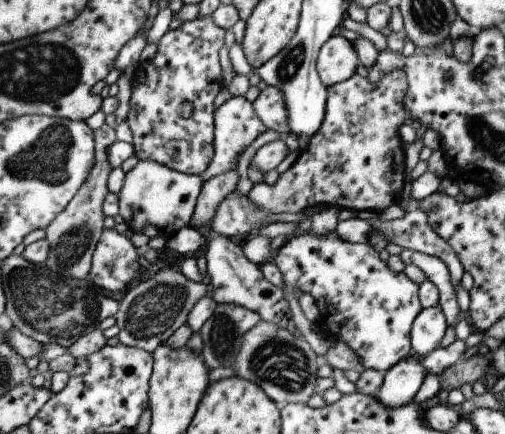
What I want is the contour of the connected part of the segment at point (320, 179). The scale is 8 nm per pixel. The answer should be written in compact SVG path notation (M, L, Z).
M389 70L377 82L369 82L368 76L361 77L354 73L344 82L327 87L325 113L319 130L313 134L306 147L299 151L296 162L279 174L275 184L268 186L263 181L253 184L247 194L251 204L257 204L261 210L271 214L294 214L310 207L331 207L357 213L379 212L398 205L406 176L404 150L397 134L397 128L408 122L403 104L405 88L407 78L403 70Z

